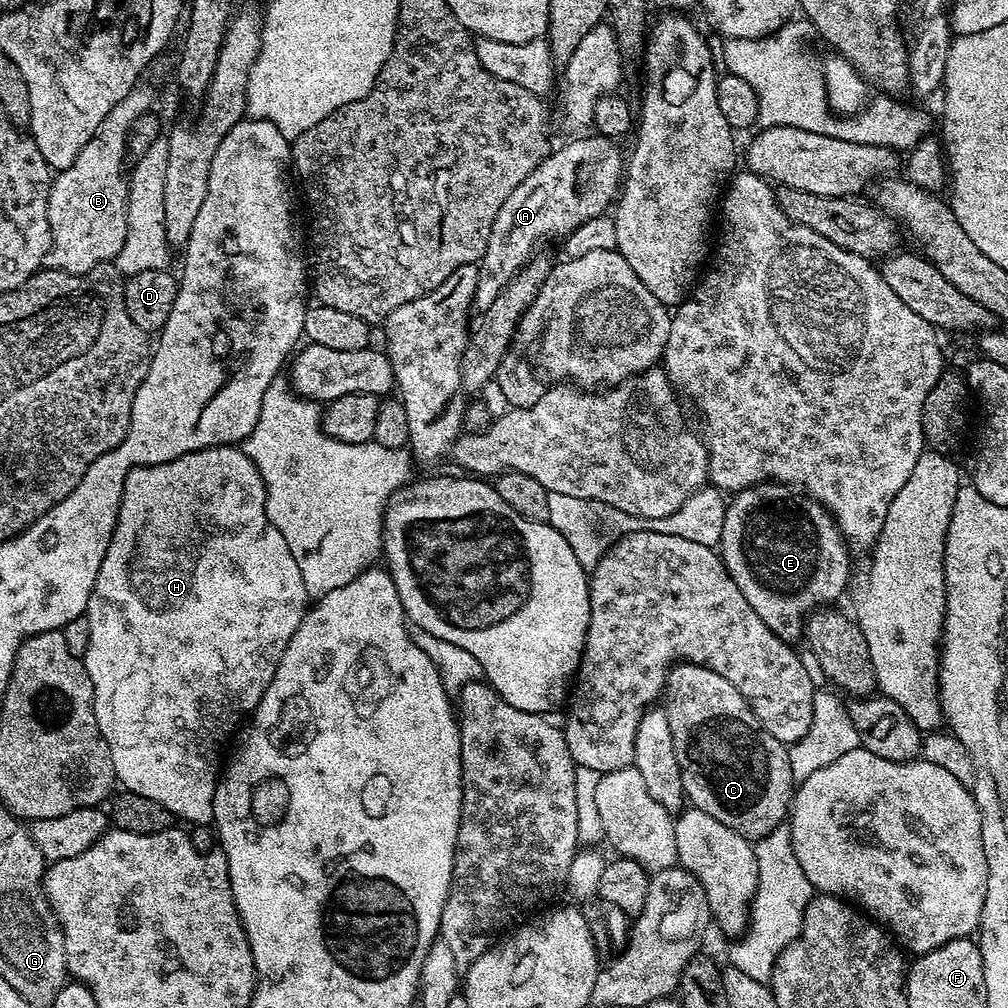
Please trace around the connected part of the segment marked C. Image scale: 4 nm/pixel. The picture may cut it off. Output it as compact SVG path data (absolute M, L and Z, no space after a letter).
M680 662L668 674L666 685L666 711L670 718L670 734L674 734L674 754L678 754L680 777L687 803L691 807L710 814L710 818L718 818L722 826L730 826L738 834L753 842L760 841L771 831L783 825L789 819L792 798L794 795L794 781L789 749L774 734L770 734L758 722L754 710L718 674L700 664Z

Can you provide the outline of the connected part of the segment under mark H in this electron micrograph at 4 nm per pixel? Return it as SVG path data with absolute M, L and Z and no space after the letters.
M243 447L203 448L182 454L165 464L132 468L122 490L114 534L110 538L106 558L102 558L88 603L86 615L90 622L90 646L82 658L94 686L96 725L108 739L117 781L127 791L142 794L142 798L151 798L153 802L158 802L158 806L166 806L173 817L180 819L181 816L192 824L200 824L196 826L211 825L212 799L222 775L220 751L228 735L235 730L236 723L255 712L258 702L262 702L262 694L266 694L266 686L270 686L270 678L274 678L274 670L278 670L278 662L309 607L310 597L306 582L302 582L302 570L298 570L298 562L294 562L294 554L290 554L286 538L282 538L282 534L278 534L275 526L268 521L264 509L264 480Z

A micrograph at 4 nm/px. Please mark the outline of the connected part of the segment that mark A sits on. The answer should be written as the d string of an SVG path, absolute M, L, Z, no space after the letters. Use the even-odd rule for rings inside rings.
M599 134L592 136L582 137L580 144L573 148L564 144L557 152L549 151L544 161L516 187L514 194L502 202L502 210L498 210L498 218L494 218L494 227L490 230L490 242L486 242L486 254L479 265L474 301L477 313L482 314L493 305L494 298L502 294L510 278L514 278L514 274L533 255L532 246L543 236L563 238L582 226L582 222L603 216L613 207L626 175L626 156L620 153L615 139ZM588 160L596 176L590 177L588 188L580 192L580 179Z

